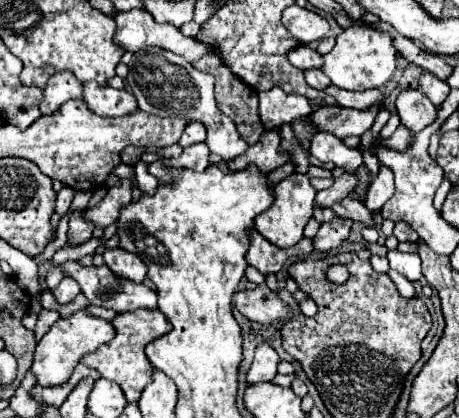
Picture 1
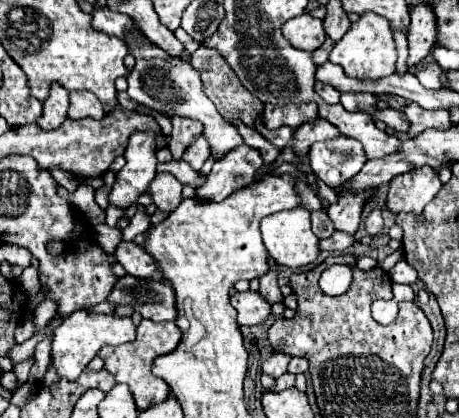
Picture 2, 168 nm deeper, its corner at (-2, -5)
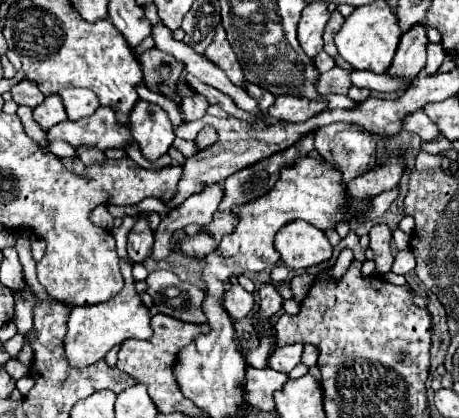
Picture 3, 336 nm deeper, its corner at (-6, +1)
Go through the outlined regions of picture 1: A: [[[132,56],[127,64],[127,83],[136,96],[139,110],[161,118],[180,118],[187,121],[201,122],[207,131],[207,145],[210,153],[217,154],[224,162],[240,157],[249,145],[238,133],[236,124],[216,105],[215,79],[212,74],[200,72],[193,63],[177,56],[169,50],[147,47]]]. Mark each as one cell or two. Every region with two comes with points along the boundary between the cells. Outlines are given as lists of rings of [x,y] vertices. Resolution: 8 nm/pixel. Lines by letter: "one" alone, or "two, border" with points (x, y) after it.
A: one

